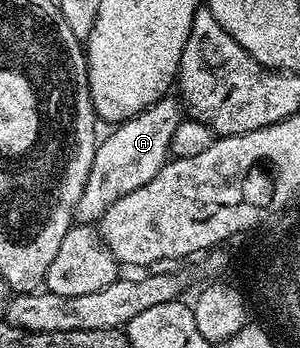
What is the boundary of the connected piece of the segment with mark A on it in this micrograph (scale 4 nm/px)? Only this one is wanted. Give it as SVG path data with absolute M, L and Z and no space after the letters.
M166 96L138 116L127 118L125 122L109 129L112 131L99 139L94 152L94 164L90 164L86 188L76 205L75 221L80 224L99 223L106 208L110 208L114 200L134 192L134 188L142 188L142 184L150 184L150 180L154 180L165 162L169 161L170 140L181 121L181 103L175 97Z

